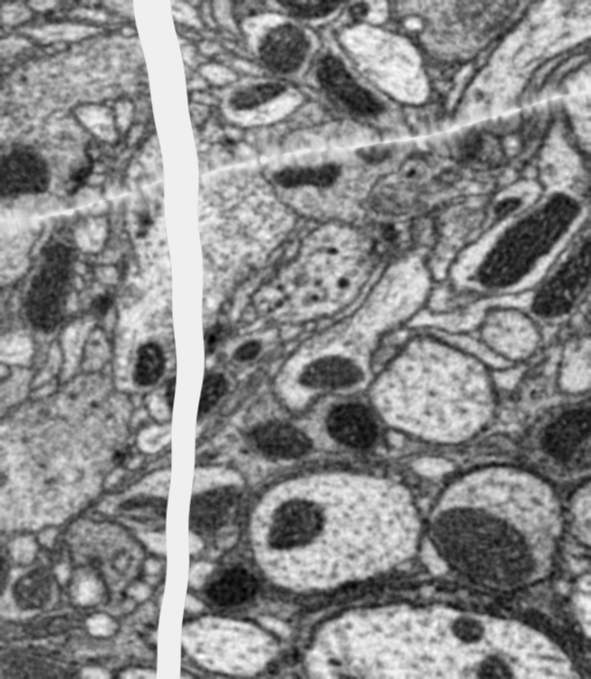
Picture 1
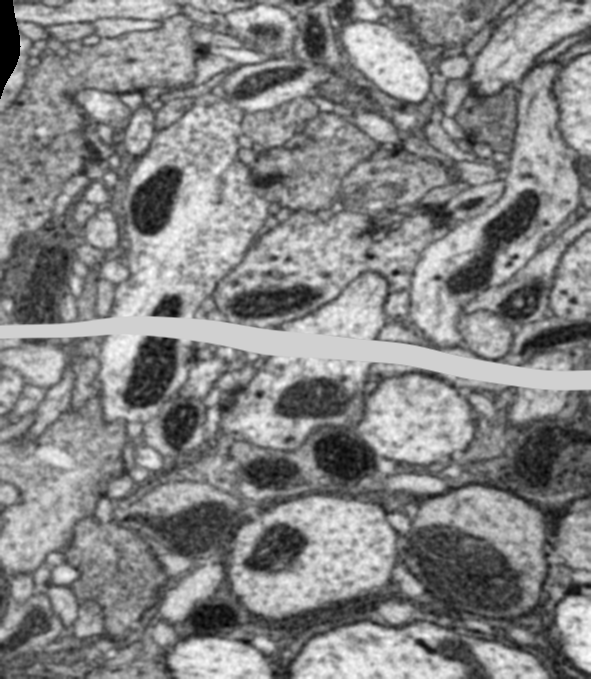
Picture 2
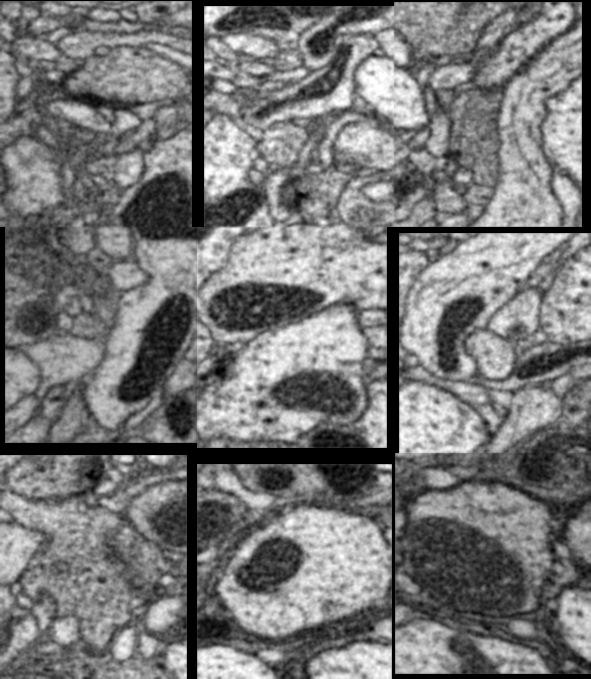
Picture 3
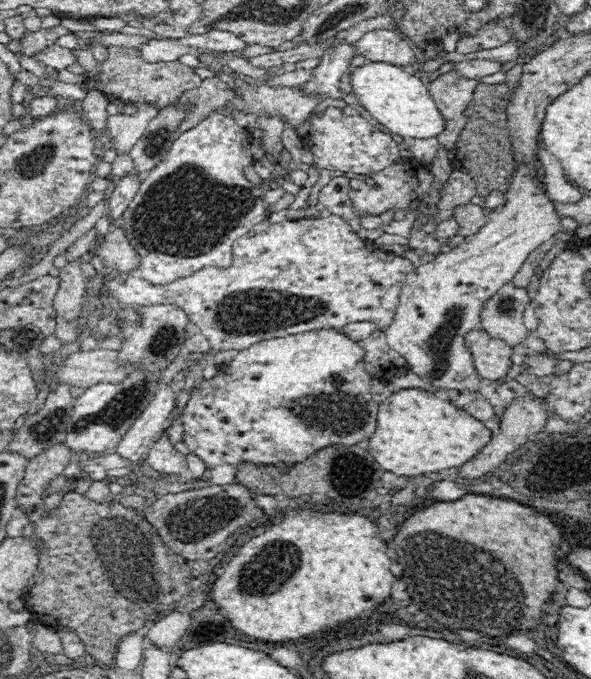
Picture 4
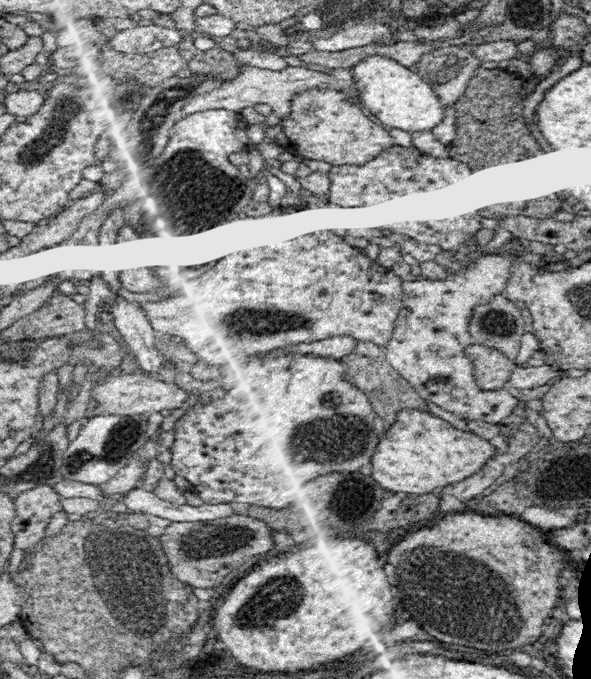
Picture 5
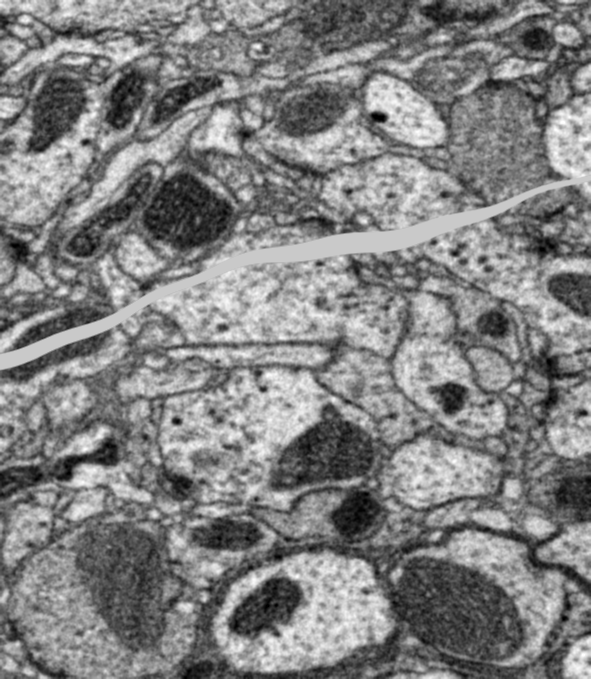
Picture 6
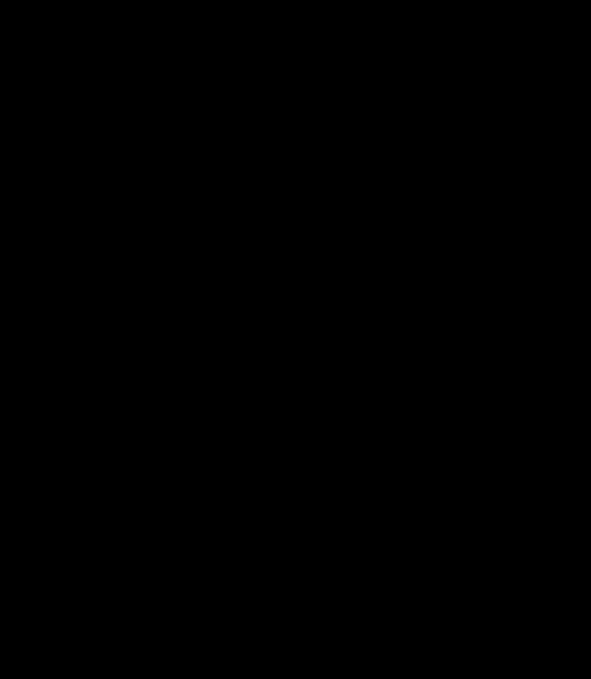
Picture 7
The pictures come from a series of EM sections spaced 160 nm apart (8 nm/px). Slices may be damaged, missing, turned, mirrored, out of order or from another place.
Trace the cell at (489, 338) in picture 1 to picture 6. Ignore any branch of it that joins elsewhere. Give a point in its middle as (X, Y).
(492, 372)

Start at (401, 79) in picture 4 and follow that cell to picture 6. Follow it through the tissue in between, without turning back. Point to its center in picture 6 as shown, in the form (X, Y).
(405, 114)

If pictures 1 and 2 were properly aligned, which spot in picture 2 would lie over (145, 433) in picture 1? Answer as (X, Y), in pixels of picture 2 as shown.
(149, 444)

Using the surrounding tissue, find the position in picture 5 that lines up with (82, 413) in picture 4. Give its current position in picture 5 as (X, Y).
(87, 432)

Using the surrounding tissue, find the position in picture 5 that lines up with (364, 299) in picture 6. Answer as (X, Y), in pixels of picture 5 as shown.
(361, 295)

